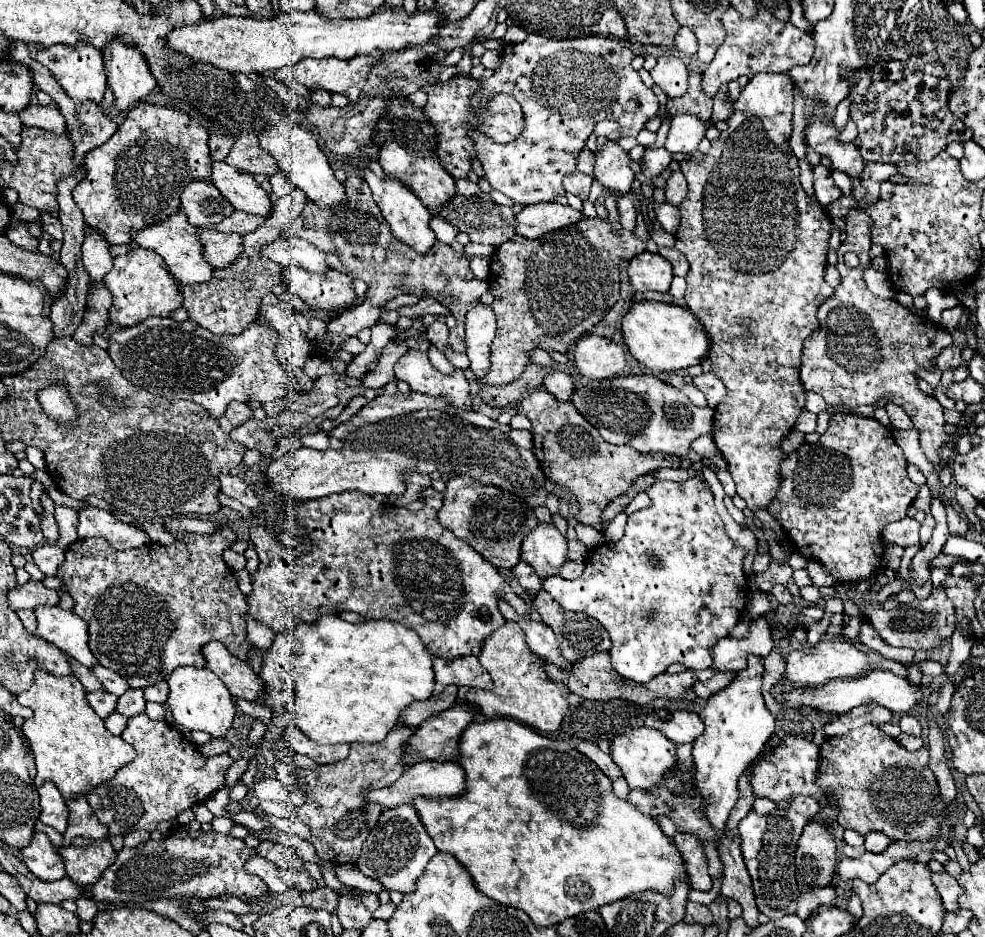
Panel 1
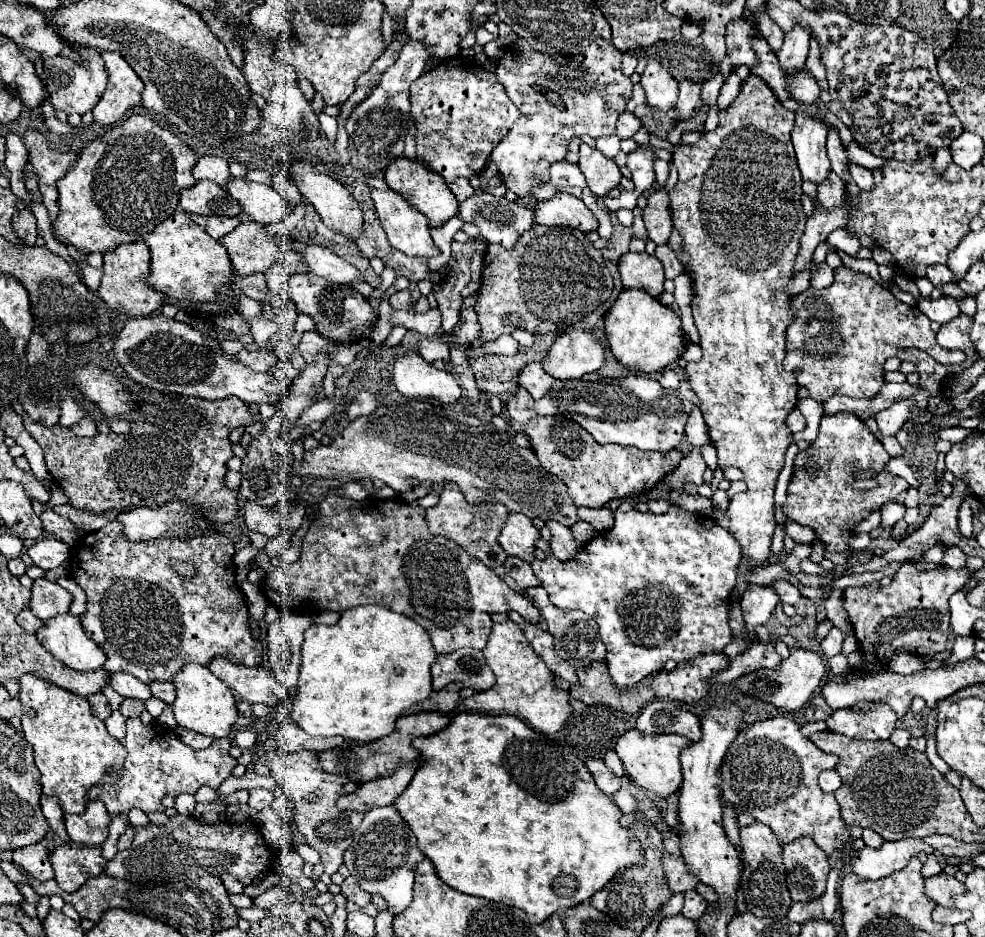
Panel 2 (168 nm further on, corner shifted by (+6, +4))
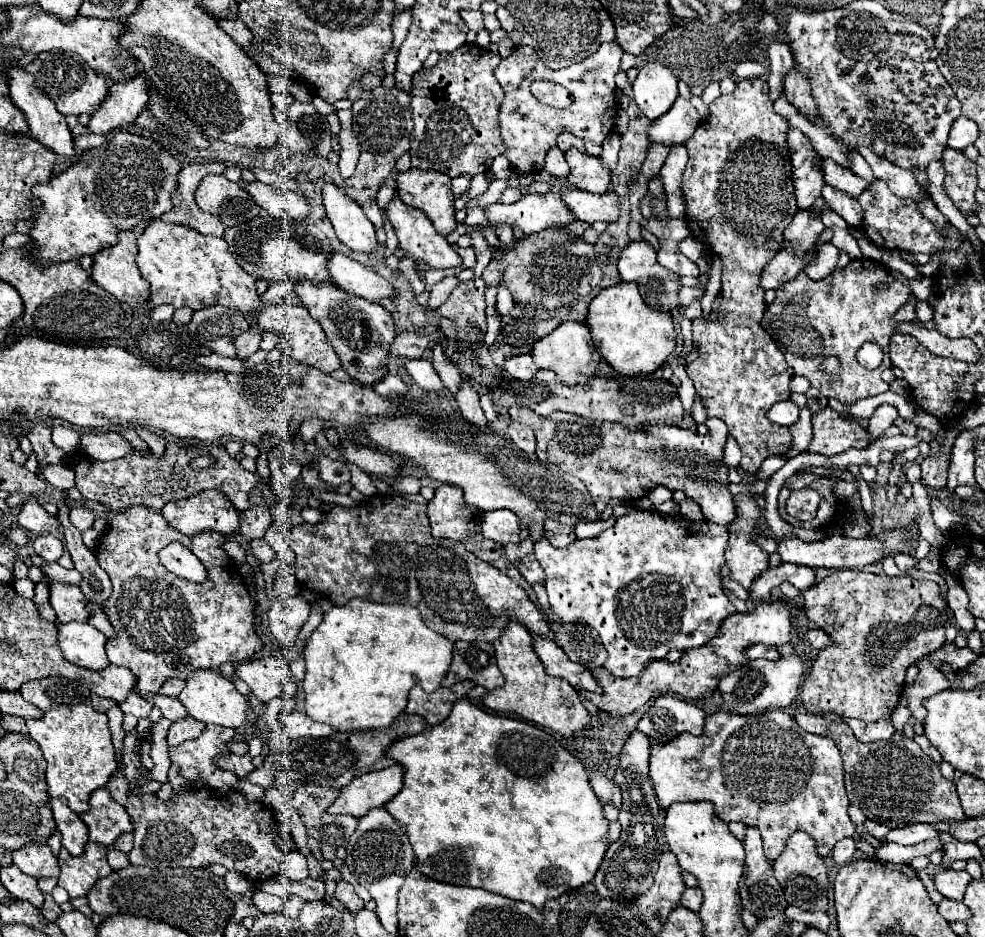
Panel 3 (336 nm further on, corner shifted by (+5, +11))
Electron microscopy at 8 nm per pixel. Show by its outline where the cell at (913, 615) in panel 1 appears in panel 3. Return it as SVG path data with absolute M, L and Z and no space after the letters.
M835 570L831 576L823 578L819 584L815 584L813 588L809 588L807 592L803 592L805 598L805 614L809 618L809 622L813 622L817 628L821 628L831 640L833 646L825 646L817 652L817 658L811 662L811 670L807 670L807 676L801 684L801 704L807 712L811 714L825 714L825 712L835 712L843 718L857 718L863 722L877 722L877 720L891 720L893 710L899 704L901 692L903 692L903 684L905 684L905 672L907 668L917 662L923 656L929 656L931 652L939 650L945 642L945 620L947 616L947 604L945 600L939 596L939 586L935 582L927 582L927 580L913 580L909 576L879 576L879 574L869 574L869 572L861 572L861 570Z

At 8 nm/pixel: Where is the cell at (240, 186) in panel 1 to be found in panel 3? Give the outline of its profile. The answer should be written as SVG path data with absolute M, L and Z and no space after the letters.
M251 182L247 186L247 192L253 196L253 200L265 208L275 218L295 218L305 220L311 212L309 202L303 194L297 192L283 192L275 186L263 184L263 182Z

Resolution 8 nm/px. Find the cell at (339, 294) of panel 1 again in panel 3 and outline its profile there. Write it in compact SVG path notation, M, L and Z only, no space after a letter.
M299 282L297 296L301 298L303 306L309 314L323 326L333 350L339 354L343 370L361 384L373 386L375 382L387 376L387 360L389 360L389 346L397 336L397 328L393 324L391 312L383 306L347 294L333 282L313 284L313 282Z

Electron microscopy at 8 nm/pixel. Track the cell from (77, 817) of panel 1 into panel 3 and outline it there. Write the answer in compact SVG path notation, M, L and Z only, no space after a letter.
M107 788L95 790L89 804L89 812L81 814L81 820L89 826L89 840L111 846L121 834L133 832L131 816L119 802L111 798Z

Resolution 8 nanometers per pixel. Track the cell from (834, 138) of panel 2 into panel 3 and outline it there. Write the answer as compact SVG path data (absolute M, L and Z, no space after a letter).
M823 160L823 166L825 166L823 168L823 180L825 180L825 184L831 184L837 190L843 190L851 198L857 198L869 186L867 180L855 176L849 168L843 168L843 166L835 164L833 160Z

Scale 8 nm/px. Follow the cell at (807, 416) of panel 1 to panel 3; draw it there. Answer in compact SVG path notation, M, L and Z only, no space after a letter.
M791 400L775 404L769 412L769 418L777 424L783 424L783 426L791 426L793 422L797 422L797 416L799 416L799 408Z

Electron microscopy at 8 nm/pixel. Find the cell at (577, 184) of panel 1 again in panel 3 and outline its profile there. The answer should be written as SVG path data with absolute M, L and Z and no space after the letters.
M555 146L555 148L551 148L551 150L547 152L543 170L551 172L551 174L553 174L553 176L557 176L559 180L565 180L565 178L567 178L567 174L569 174L569 166L567 166L567 162L565 162L563 152L561 152L557 146Z

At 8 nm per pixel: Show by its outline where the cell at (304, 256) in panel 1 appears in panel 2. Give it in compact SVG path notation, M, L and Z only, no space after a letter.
M308 245L300 255L310 273L324 277L330 283L352 285L352 281L362 279L362 275L348 261L344 261L342 257L338 257L336 253L332 253L326 247Z

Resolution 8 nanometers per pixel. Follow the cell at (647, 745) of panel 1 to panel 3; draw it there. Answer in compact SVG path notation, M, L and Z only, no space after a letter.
M781 710L753 716L739 716L731 712L716 712L707 716L704 732L700 736L681 734L667 744L651 746L649 778L653 782L657 802L663 808L673 802L707 800L715 806L715 814L725 824L737 820L745 826L759 828L769 864L781 856L787 838L797 830L811 834L821 858L827 858L841 838L855 834L855 824L847 814L849 800L843 786L843 764L835 742L831 738L801 730L793 716Z

